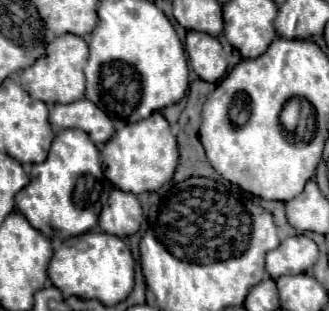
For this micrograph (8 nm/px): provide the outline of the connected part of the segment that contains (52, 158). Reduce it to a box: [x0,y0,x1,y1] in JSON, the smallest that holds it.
[16,129,104,241]

